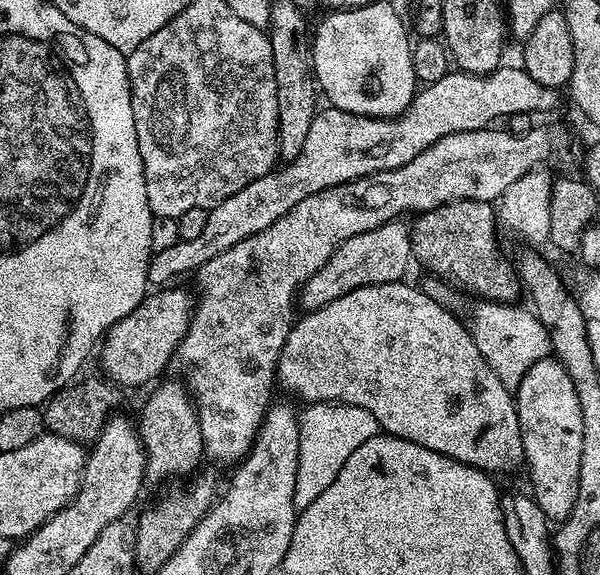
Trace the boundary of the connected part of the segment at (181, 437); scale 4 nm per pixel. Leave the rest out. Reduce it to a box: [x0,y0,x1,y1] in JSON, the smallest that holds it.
[139,379,205,485]

